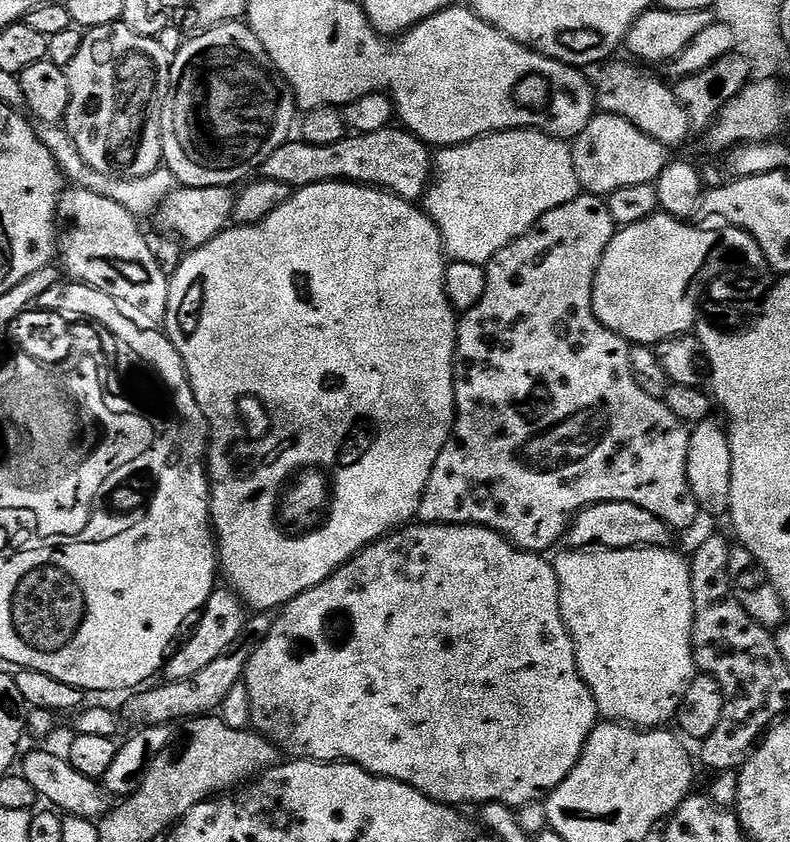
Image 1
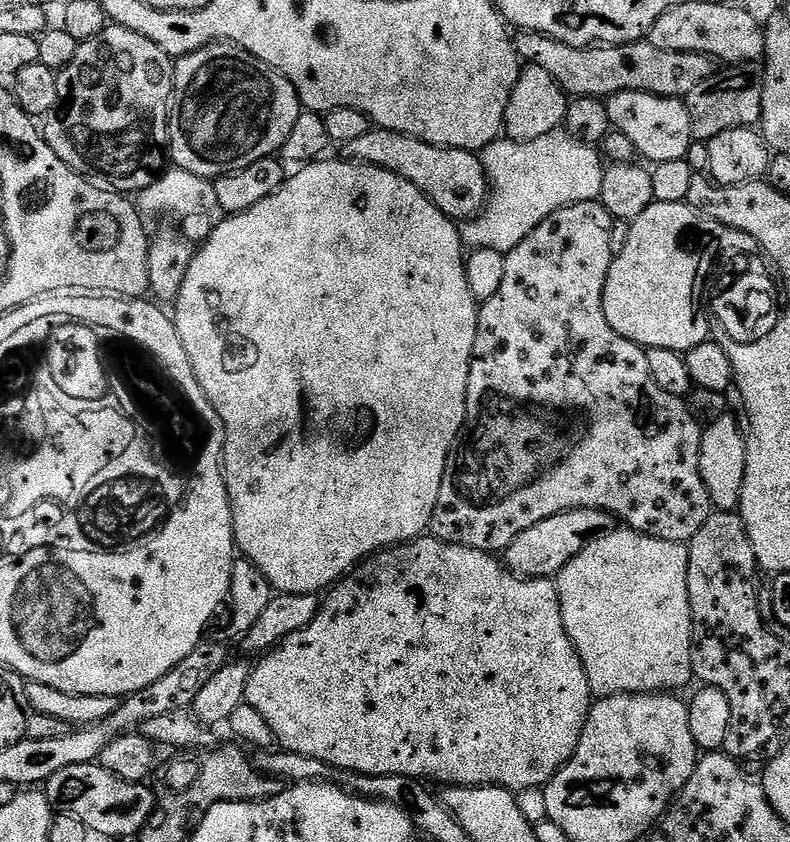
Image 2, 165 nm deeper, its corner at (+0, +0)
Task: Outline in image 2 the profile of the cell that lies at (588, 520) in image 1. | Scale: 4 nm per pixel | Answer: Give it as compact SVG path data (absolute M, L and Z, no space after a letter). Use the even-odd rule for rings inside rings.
M571 508L562 514L554 514L530 526L530 530L522 530L522 534L518 534L518 538L504 549L503 563L509 572L529 580L555 578L588 545L589 540L609 531L613 524L612 515L601 508Z

